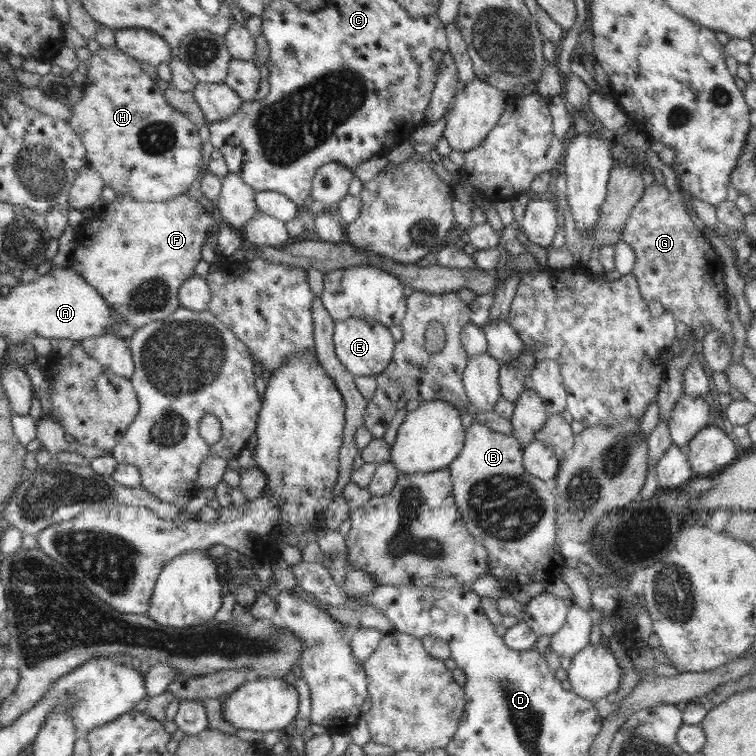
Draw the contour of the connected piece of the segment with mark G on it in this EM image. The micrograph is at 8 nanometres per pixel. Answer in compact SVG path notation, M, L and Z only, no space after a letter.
M657 182L646 187L640 200L632 207L621 240L632 247L636 260L631 275L638 283L639 291L646 302L657 300L664 310L671 312L676 320L682 321L688 332L702 328L718 331L723 341L729 346L734 345L734 335L726 317L727 286L724 282L723 264L713 244L703 235L699 226L693 221L687 209L686 198L680 192L670 192Z

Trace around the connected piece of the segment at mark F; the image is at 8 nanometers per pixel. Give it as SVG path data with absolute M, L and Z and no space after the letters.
M188 192L166 202L140 202L127 195L117 195L113 202L106 203L96 214L82 221L68 266L100 293L118 321L126 321L132 329L140 329L150 322L164 321L180 307L178 289L195 274L194 267L201 260L201 246L207 238L216 236L220 226L221 223L216 222L214 216Z

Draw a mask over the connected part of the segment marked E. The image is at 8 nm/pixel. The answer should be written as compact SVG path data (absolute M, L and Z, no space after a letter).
M350 318L336 321L333 334L333 343L336 356L346 370L354 376L375 376L380 374L391 361L395 341L388 327L378 321L366 321Z

